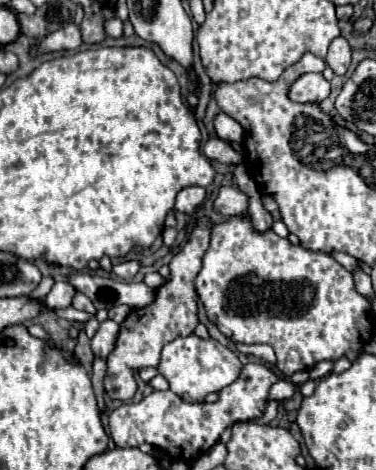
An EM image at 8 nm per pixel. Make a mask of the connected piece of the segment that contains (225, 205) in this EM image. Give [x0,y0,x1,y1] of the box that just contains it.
[214,184,248,215]

